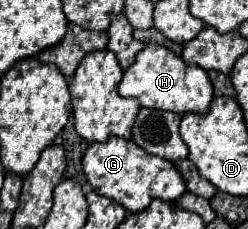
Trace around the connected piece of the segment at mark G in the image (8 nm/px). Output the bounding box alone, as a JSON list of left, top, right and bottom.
[82,137,186,213]

